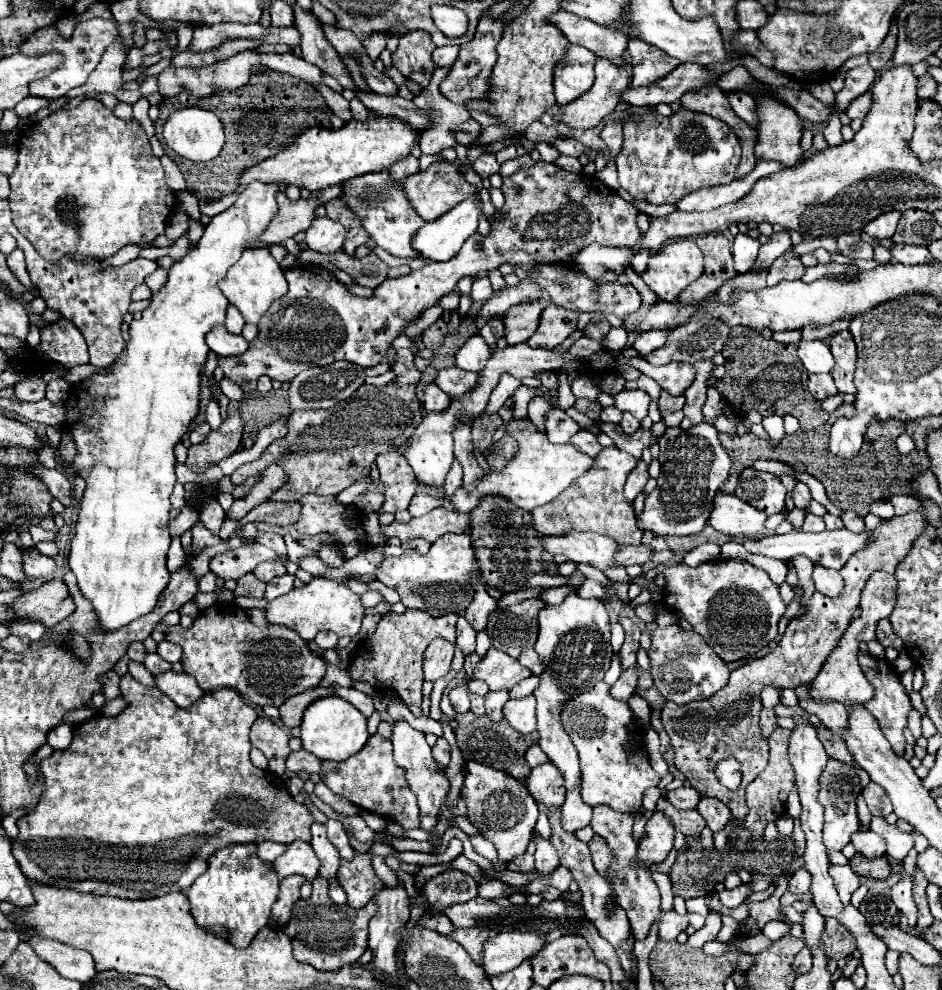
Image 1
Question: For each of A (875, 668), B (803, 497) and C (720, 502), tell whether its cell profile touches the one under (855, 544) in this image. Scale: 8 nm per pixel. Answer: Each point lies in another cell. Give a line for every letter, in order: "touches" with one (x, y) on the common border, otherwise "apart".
A: apart
B: apart
C: touches (755, 537)

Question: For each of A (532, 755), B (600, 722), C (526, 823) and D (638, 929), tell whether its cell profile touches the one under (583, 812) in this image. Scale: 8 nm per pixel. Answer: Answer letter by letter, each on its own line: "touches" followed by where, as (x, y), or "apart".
A: apart
B: touches (582, 798)
C: apart
D: touches (591, 815)

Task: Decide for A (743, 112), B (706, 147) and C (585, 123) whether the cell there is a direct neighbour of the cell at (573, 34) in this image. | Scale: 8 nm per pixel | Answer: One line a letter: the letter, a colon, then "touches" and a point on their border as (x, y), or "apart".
A: apart
B: apart
C: touches (606, 58)

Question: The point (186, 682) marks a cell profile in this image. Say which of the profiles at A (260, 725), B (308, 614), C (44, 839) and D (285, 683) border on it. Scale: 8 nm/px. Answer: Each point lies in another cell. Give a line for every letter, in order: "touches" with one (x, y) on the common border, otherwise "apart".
A: apart
B: apart
C: touches (174, 701)
D: touches (195, 680)

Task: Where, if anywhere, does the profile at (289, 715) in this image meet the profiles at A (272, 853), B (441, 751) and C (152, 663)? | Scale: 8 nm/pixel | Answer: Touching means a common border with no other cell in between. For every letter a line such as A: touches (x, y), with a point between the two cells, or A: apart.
A: apart
B: apart
C: apart

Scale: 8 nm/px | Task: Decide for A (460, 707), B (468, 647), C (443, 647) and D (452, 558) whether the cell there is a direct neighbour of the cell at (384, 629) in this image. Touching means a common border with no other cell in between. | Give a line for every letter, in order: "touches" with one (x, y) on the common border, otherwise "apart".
A: apart
B: touches (455, 628)
C: touches (427, 647)
D: touches (430, 613)

